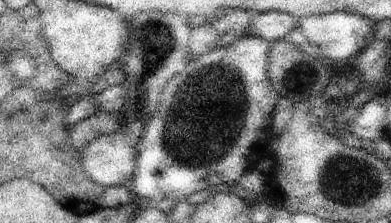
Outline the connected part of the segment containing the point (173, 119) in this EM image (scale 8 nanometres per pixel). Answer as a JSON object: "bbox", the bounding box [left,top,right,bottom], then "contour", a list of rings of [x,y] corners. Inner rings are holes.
{"bbox":[130,33,279,205],"contour":[[[247,33],[229,45],[189,61],[183,72],[175,75],[163,91],[160,103],[139,139],[132,139],[136,150],[136,169],[130,187],[137,199],[157,205],[163,199],[175,202],[217,184],[238,184],[254,165],[274,157],[272,145],[273,109],[279,95],[269,82],[269,53],[272,45],[257,35]]]}

